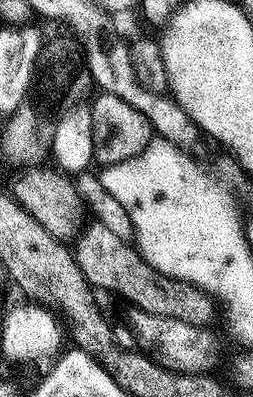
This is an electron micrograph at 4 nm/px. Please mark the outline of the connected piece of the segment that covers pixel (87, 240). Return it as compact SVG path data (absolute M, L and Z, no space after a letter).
M92 221L92 224L82 231L74 239L74 264L93 288L101 287L104 291L113 291L114 294L121 295L133 308L158 317L177 318L198 327L212 323L212 314L218 311L218 304L211 295L192 283L158 274L133 246L128 244L127 247L119 239L121 236L106 229L102 222Z

